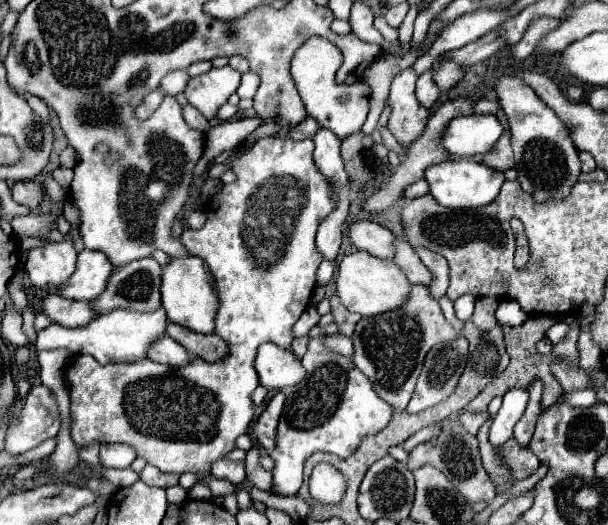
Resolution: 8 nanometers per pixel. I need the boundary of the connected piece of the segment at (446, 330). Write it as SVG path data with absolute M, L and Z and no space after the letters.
M413 285L409 301L405 301L401 309L377 317L365 317L357 323L353 333L353 363L359 371L367 375L367 379L373 383L375 393L383 401L387 401L395 409L405 409L413 395L415 381L421 373L421 365L427 351L433 345L441 341L451 341L455 337L455 329L449 325L449 321L445 321L439 303L429 297L427 287Z

